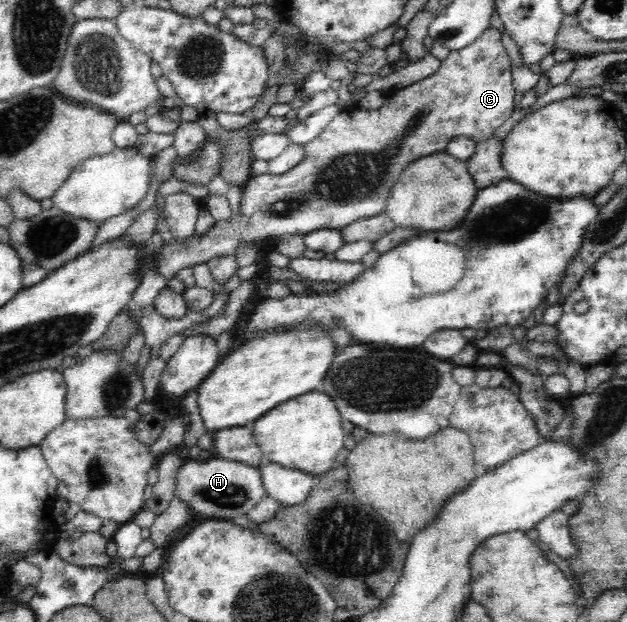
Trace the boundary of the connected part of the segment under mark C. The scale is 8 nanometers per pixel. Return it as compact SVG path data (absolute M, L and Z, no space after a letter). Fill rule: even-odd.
M487 28L473 43L464 47L464 49L459 49L456 51L450 51L450 55L443 61L439 69L429 75L429 77L424 77L407 87L402 87L395 89L387 94L385 103L379 107L379 109L358 109L356 107L346 108L343 111L340 111L336 116L333 117L331 123L329 123L324 130L312 140L308 141L304 145L304 149L307 149L307 157L297 165L297 167L291 168L291 171L287 171L282 175L274 174L261 174L253 176L253 179L248 179L248 181L243 185L243 199L241 199L241 215L233 215L233 221L221 221L217 220L217 223L203 235L197 235L193 233L191 237L183 239L183 241L178 241L178 239L172 238L168 244L162 245L162 249L159 254L156 254L154 251L153 245L148 242L147 245L143 245L143 249L140 252L140 257L142 257L142 265L139 266L138 272L142 273L142 277L147 272L147 268L151 269L152 267L158 269L158 272L163 279L167 281L171 280L173 277L176 277L177 272L185 267L193 268L198 264L207 264L207 261L213 259L213 257L223 257L224 255L235 255L235 249L245 243L245 241L258 241L261 244L261 239L271 238L271 235L289 235L293 234L306 234L316 229L343 229L346 225L352 224L354 221L373 217L384 213L386 206L386 201L389 199L390 193L392 191L393 185L397 183L401 172L416 159L419 157L425 157L432 153L443 152L447 147L447 144L456 137L468 137L473 139L477 144L479 142L485 141L494 135L494 131L503 125L507 118L513 113L513 97L515 97L515 90L513 88L513 78L511 78L510 70L510 58L507 55L507 51L503 47L501 42L502 33L495 28Z

